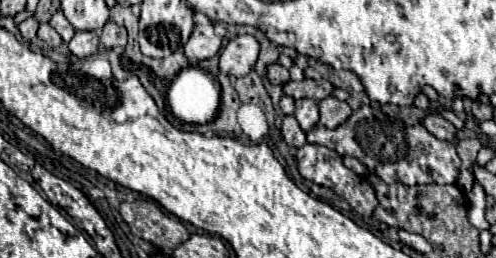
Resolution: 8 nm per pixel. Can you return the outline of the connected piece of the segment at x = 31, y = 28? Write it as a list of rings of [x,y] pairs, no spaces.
[[[33,16],[19,24],[19,32],[21,32],[23,40],[27,40],[27,42],[31,42],[37,36],[37,28],[39,28],[39,24],[37,24],[37,20]]]

